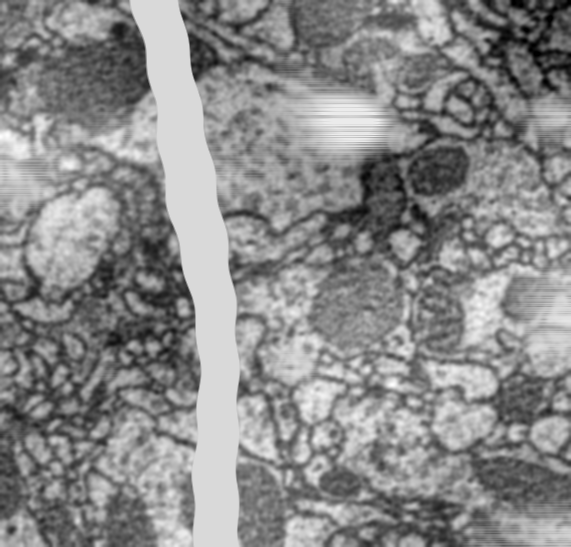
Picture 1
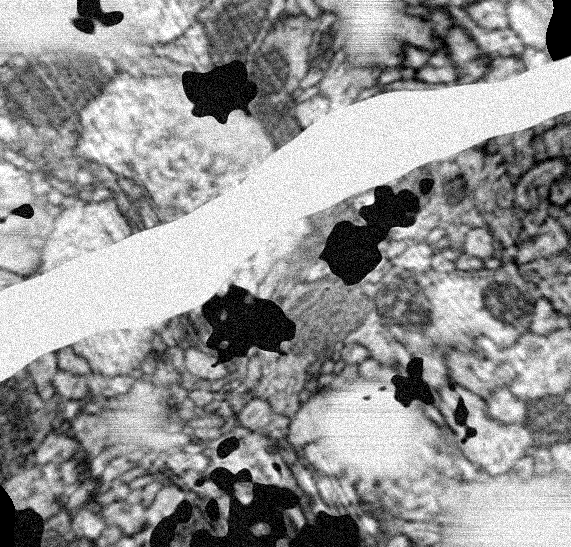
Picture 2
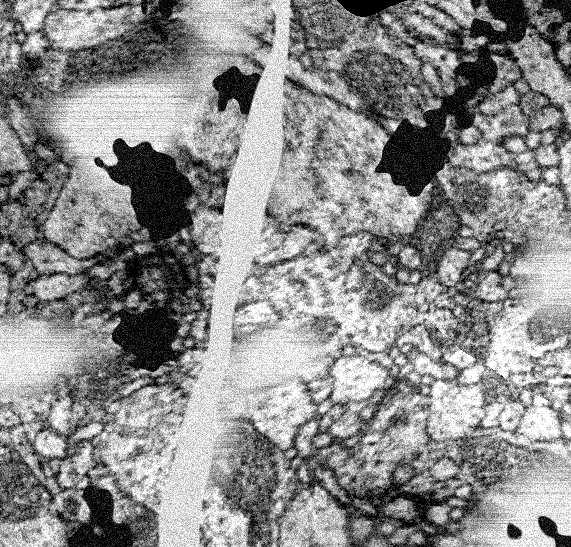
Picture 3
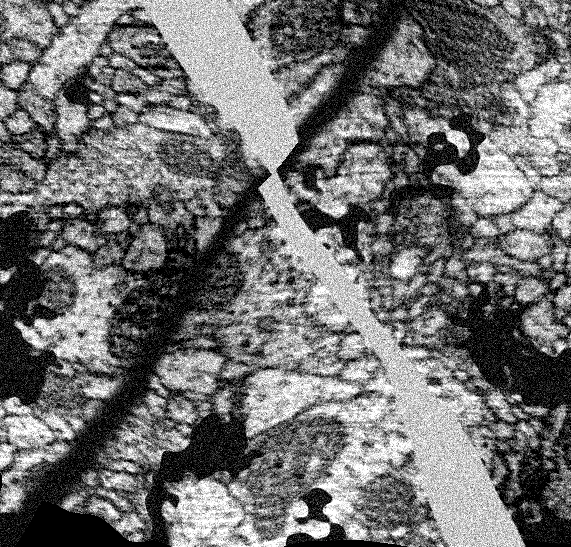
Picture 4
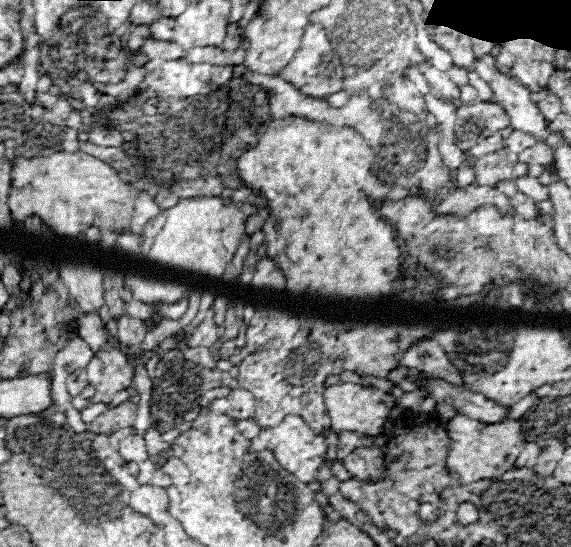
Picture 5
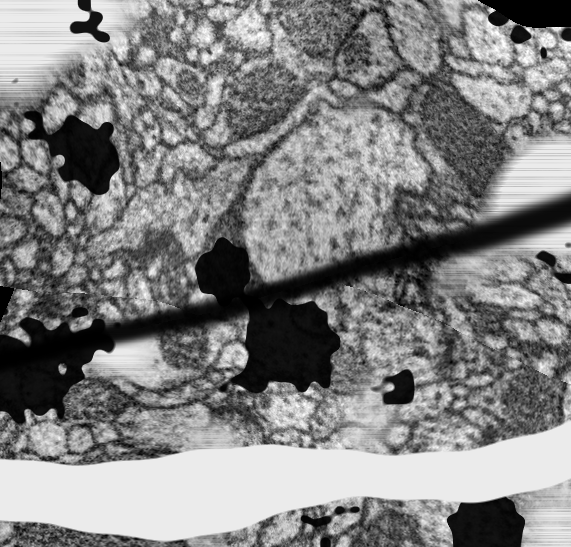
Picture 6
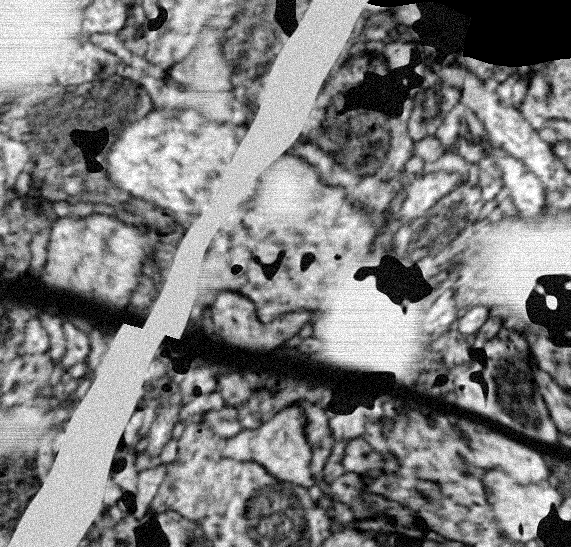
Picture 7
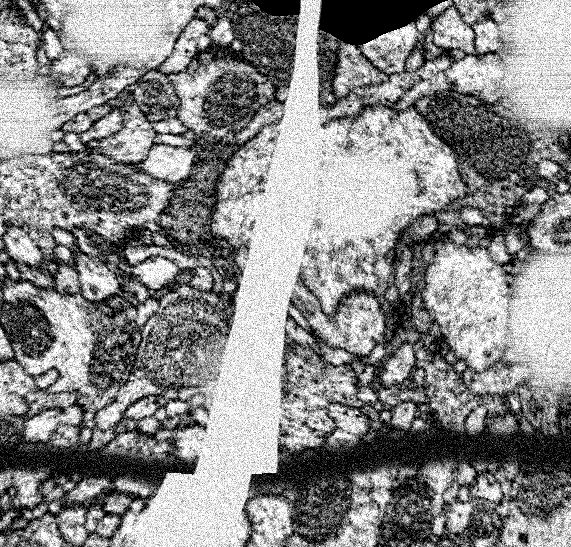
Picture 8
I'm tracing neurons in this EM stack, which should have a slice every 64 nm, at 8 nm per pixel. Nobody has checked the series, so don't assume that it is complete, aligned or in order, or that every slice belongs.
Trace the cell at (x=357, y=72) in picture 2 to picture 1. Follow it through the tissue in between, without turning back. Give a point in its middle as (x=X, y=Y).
(x=433, y=100)

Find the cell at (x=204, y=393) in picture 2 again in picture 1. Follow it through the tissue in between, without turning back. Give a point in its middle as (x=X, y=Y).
(x=152, y=347)

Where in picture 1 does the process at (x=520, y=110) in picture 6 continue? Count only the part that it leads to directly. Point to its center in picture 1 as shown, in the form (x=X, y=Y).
(x=82, y=24)

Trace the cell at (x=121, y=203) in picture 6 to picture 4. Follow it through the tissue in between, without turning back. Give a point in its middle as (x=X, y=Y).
(x=73, y=116)

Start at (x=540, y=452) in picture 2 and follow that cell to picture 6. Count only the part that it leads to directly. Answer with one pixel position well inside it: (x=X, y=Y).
(x=80, y=441)

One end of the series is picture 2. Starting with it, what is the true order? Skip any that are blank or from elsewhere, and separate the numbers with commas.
2, 8, 1, 7, 4, 3, 5, 6

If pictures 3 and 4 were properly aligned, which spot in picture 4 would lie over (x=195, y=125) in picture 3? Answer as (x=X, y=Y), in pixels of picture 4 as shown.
(x=406, y=57)

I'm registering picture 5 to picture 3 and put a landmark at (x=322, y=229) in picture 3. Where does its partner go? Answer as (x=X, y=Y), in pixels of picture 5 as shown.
(x=290, y=281)

